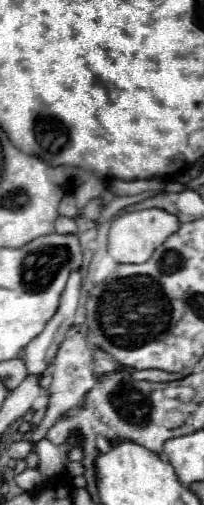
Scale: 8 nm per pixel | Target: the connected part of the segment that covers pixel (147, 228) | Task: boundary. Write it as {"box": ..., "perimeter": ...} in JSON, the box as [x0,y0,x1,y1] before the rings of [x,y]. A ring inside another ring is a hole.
{"box":[109,209,179,263],"perimeter":[[[143,209],[143,211],[131,211],[119,215],[111,223],[109,231],[109,255],[117,263],[145,263],[151,253],[171,237],[179,229],[179,219],[173,213],[167,213],[165,209]]]}

